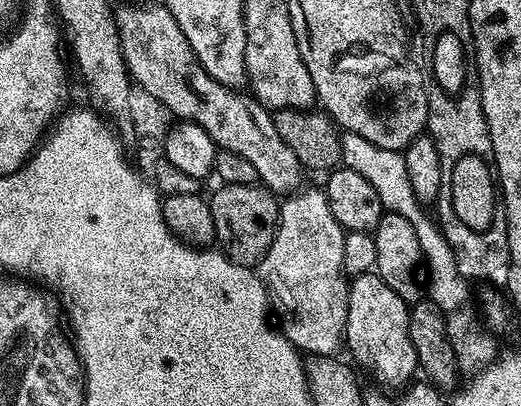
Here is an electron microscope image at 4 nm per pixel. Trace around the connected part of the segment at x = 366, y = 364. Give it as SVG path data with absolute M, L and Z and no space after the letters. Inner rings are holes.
M376 273L358 275L349 284L345 347L353 354L352 362L358 368L361 366L370 371L374 381L382 383L377 384L382 388L404 388L418 374L415 345L411 345L409 332L409 309L410 304L405 303L403 297L399 297L399 293L395 293L395 289Z

